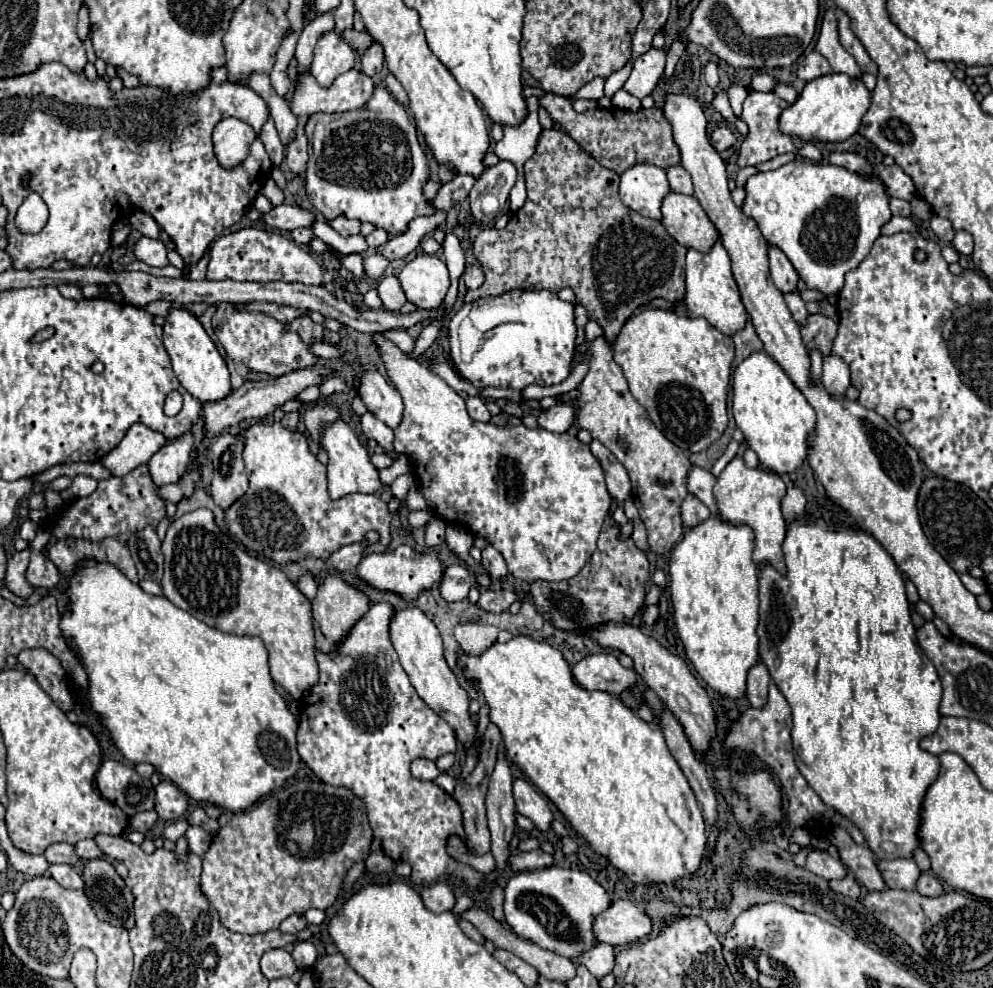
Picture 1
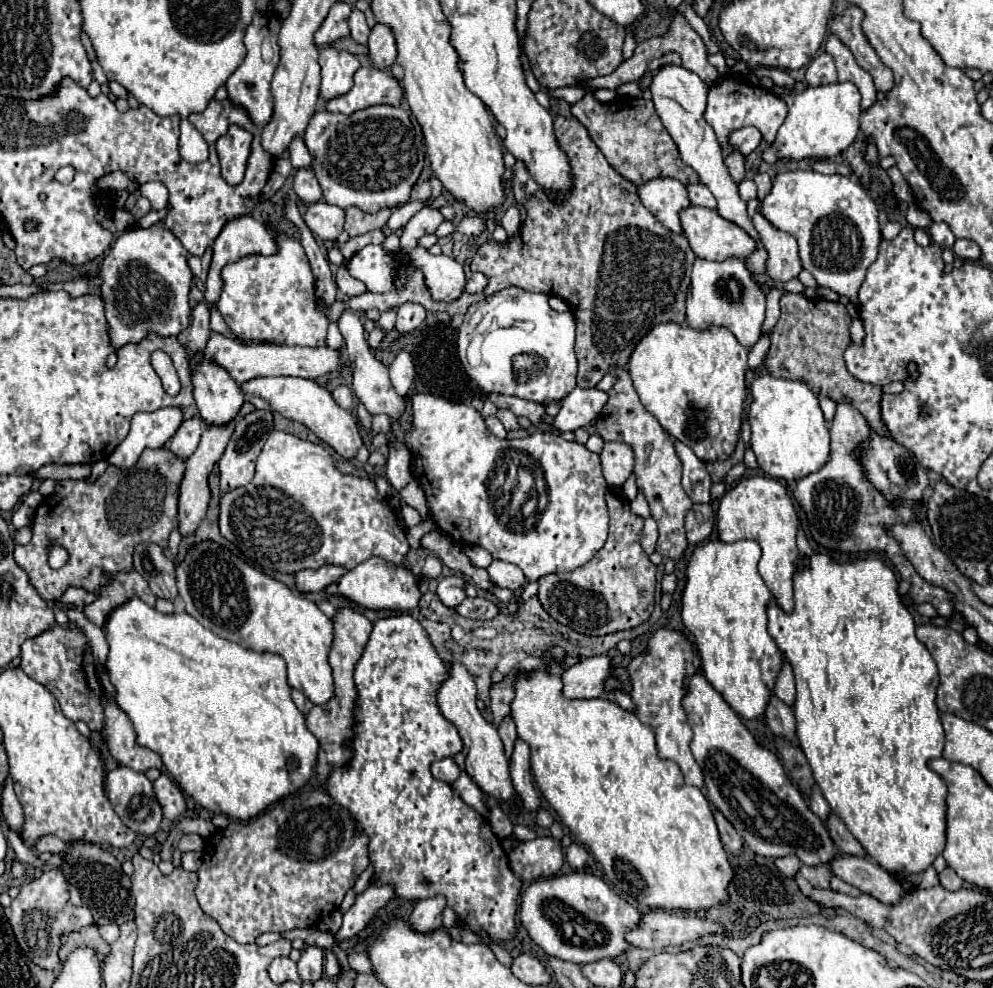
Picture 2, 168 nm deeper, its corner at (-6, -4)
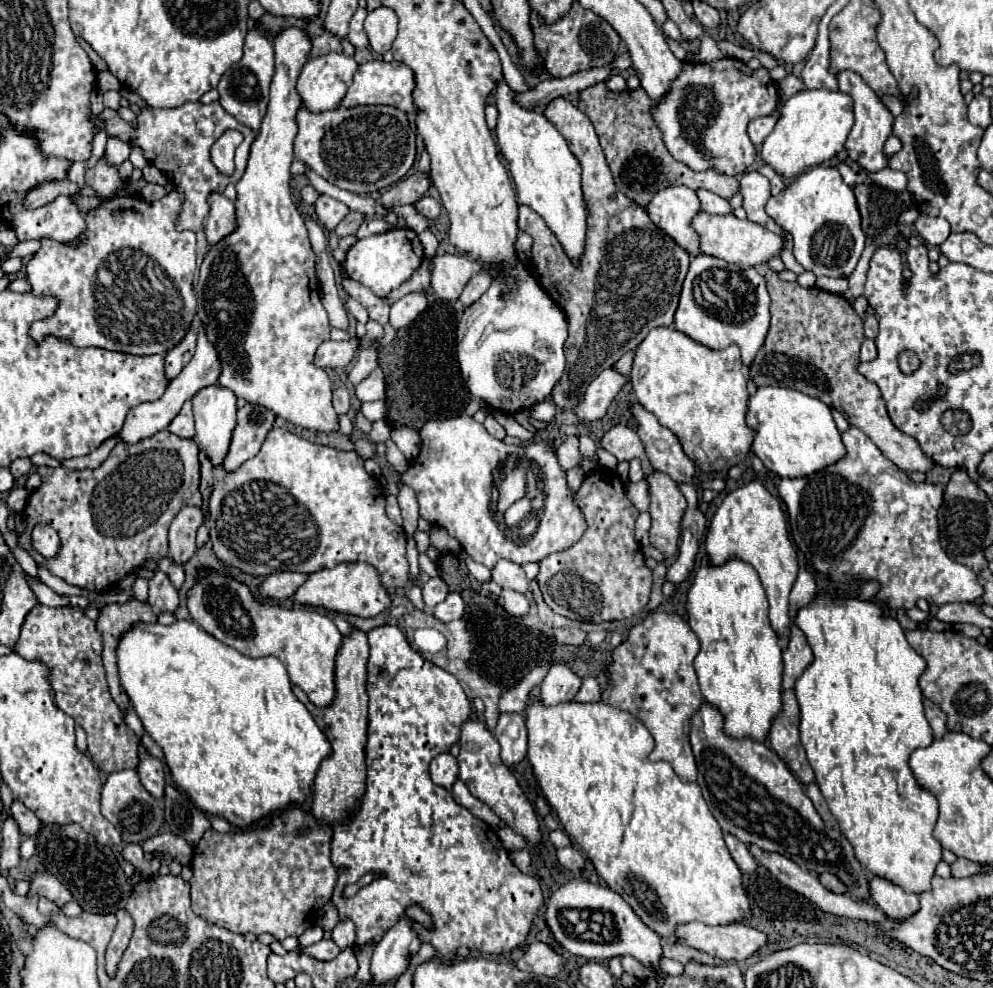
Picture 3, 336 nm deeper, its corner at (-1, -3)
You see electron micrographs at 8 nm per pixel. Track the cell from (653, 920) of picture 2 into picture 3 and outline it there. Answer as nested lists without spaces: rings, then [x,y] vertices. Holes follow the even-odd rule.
[[[699,921],[683,923],[675,927],[675,937],[679,939],[679,943],[701,949],[725,961],[747,959],[767,943],[767,937],[761,931],[743,923],[727,923],[715,927]]]

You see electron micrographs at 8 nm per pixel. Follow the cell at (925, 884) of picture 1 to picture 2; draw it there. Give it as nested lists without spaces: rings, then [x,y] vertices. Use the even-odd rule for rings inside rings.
[[[946,868],[944,872],[940,872],[940,884],[942,884],[946,890],[960,890],[966,882],[964,882],[964,878],[960,878],[958,874],[954,874],[954,870]]]

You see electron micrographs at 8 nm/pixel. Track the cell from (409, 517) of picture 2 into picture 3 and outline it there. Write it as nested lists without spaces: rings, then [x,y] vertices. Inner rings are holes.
[[[393,495],[387,497],[387,515],[391,521],[395,521],[397,525],[403,525],[403,517],[401,517],[401,509],[397,505],[397,499]]]

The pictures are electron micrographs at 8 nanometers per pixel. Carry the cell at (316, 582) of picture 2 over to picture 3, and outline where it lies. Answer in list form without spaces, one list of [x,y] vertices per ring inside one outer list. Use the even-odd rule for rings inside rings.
[[[283,571],[283,573],[273,573],[269,575],[261,585],[261,595],[263,597],[273,597],[273,599],[287,599],[287,597],[293,597],[295,591],[309,579],[309,575],[305,573],[289,573],[289,571]]]

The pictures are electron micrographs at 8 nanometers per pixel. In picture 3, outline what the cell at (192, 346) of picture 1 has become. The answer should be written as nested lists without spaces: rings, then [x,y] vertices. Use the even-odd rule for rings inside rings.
[[[221,385],[203,387],[193,397],[193,415],[195,415],[195,429],[197,429],[195,443],[199,445],[201,451],[207,453],[207,457],[215,467],[219,467],[221,461],[225,459],[225,453],[231,443],[231,433],[235,429],[235,411],[237,411],[235,403],[237,403],[235,393]]]

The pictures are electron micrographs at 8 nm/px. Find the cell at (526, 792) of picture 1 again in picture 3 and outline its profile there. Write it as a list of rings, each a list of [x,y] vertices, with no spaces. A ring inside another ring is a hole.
[[[499,715],[495,737],[501,745],[501,759],[507,767],[517,765],[527,755],[527,727],[523,715]]]

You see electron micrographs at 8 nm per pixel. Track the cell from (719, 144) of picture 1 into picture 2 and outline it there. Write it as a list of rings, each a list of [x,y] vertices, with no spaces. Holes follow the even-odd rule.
[[[746,126],[730,134],[730,144],[736,146],[736,150],[740,150],[740,154],[744,156],[748,156],[760,142],[762,142],[762,134],[754,126]]]

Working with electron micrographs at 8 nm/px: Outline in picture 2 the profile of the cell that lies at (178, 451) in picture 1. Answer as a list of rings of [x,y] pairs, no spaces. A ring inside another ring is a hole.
[[[198,416],[184,420],[180,424],[180,428],[176,430],[176,434],[166,442],[166,446],[182,460],[186,460],[200,444],[200,436],[202,436],[202,420]]]

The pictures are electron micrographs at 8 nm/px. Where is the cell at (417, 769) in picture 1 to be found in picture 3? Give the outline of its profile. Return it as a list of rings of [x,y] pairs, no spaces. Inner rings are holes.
[[[441,753],[431,761],[431,779],[435,785],[451,789],[457,775],[459,775],[457,759],[451,753]]]

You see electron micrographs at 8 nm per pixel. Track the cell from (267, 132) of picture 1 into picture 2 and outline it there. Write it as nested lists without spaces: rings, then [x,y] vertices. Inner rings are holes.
[[[254,14],[254,20],[248,26],[246,36],[244,36],[244,44],[248,48],[246,60],[226,80],[226,90],[228,90],[230,102],[234,102],[234,106],[242,106],[242,110],[246,110],[250,120],[258,126],[266,126],[270,122],[272,110],[274,110],[272,94],[270,94],[270,82],[272,82],[274,70],[276,70],[278,60],[280,60],[280,48],[276,44],[278,30],[280,30],[278,18],[272,18],[268,14]]]

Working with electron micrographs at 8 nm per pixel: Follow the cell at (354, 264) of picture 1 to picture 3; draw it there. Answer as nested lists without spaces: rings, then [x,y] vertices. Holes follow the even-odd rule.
[[[391,229],[381,235],[371,235],[365,239],[359,239],[345,257],[343,269],[347,277],[367,285],[377,297],[387,297],[391,289],[397,289],[403,281],[407,281],[413,271],[423,261],[423,247],[415,231],[411,229]]]

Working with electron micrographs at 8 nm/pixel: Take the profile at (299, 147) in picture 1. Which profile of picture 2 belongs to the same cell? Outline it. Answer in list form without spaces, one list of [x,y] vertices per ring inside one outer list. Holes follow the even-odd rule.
[[[306,168],[298,170],[296,178],[294,178],[294,190],[296,190],[298,198],[308,204],[322,200],[322,188],[314,176],[314,170],[306,170]]]

